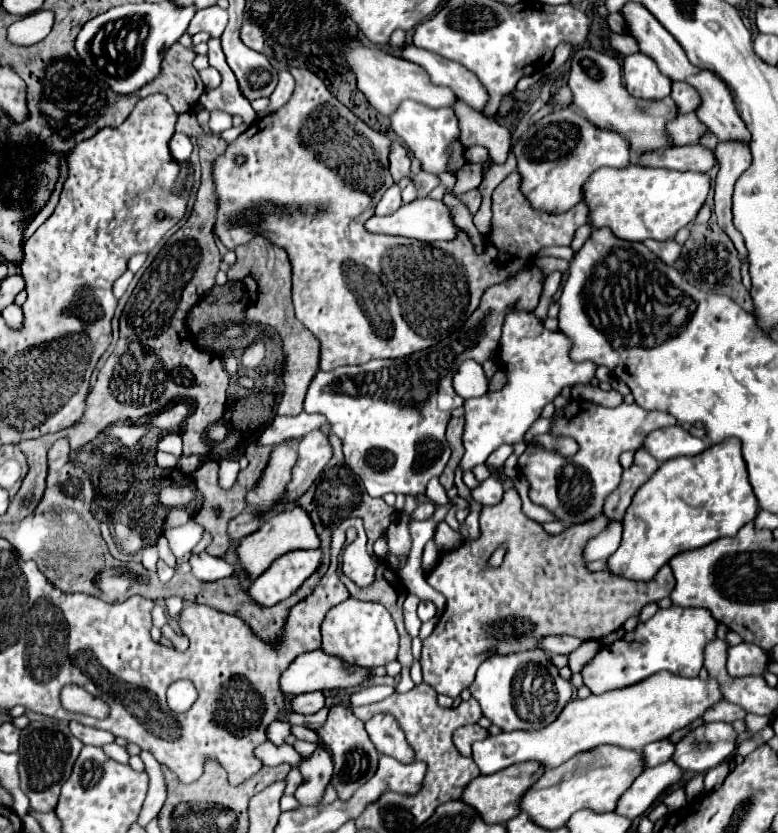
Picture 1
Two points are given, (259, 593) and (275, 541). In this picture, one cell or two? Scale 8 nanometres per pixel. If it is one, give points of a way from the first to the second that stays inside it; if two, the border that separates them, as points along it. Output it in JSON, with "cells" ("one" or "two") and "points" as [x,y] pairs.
{"cells":"two","points":[[252,581],[268,570],[280,556],[295,552],[296,550],[319,549]]}

